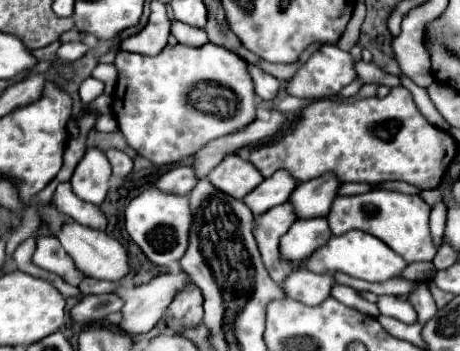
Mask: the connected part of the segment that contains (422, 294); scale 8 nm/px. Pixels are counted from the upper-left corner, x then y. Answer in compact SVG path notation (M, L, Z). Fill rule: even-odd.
M419 283L419 285L415 287L415 291L409 293L407 299L409 299L409 303L415 307L421 325L427 323L427 321L437 313L435 301L433 301L433 297L431 297L431 293L429 293L429 289L427 289L425 283Z

